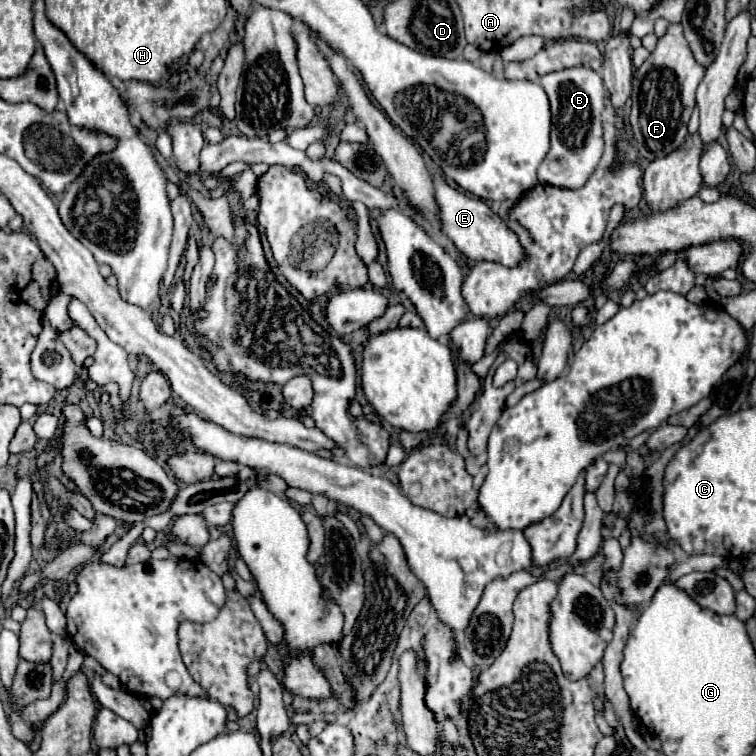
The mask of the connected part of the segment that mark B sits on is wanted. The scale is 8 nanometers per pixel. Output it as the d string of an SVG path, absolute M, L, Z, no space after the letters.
M587 64L549 72L541 76L539 84L551 102L551 148L541 162L537 174L541 184L559 188L579 188L593 174L603 154L603 130L601 112L605 106L605 84L601 76Z

